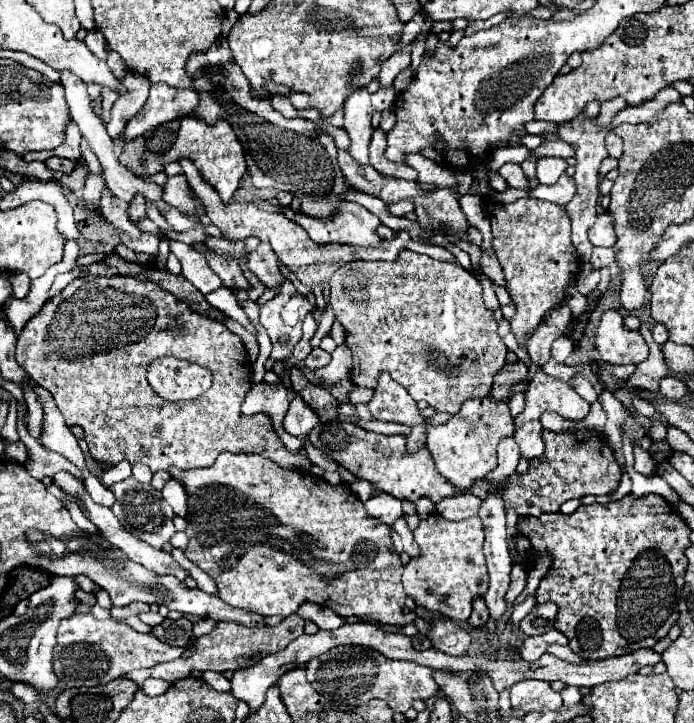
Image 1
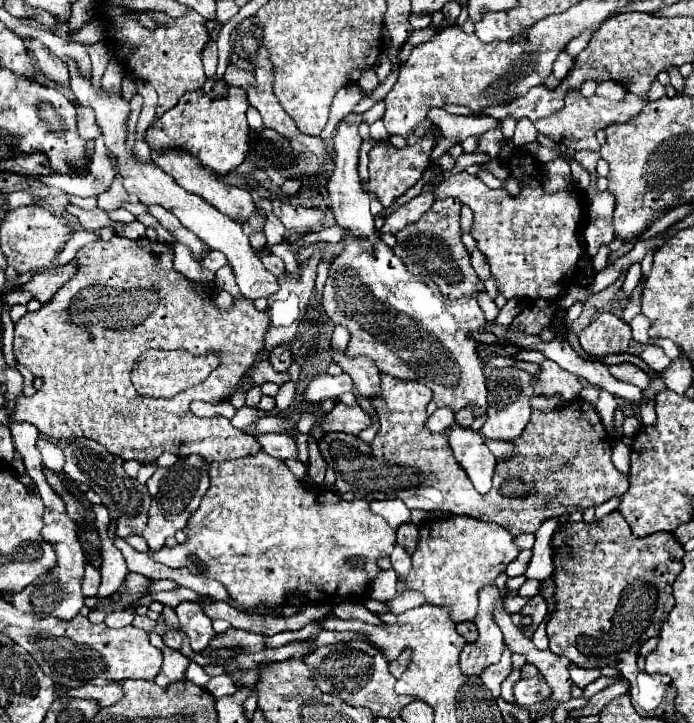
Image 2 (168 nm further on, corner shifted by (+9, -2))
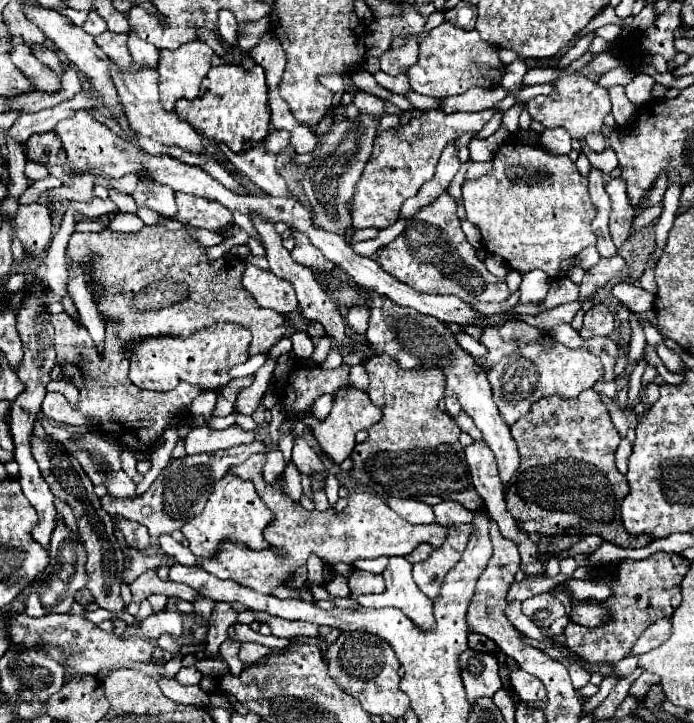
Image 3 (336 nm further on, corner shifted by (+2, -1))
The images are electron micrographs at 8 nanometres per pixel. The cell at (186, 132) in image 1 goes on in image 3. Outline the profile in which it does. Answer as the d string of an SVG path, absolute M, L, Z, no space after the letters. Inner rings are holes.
M218 65L212 67L196 99L180 99L176 103L178 115L188 121L198 133L214 141L224 141L232 151L242 151L246 139L258 145L268 135L270 125L270 105L264 69L254 65L252 69L242 69L242 65Z

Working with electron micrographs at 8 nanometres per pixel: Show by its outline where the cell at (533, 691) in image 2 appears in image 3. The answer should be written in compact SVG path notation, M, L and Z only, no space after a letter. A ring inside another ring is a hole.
M516 669L516 671L510 673L510 685L514 687L520 701L524 701L524 703L542 703L542 701L546 701L544 685L540 681L536 681L536 677L532 677L530 673L524 673L522 669Z

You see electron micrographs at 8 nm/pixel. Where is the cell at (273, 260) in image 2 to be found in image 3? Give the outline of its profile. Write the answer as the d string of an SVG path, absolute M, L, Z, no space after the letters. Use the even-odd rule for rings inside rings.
M235 210L232 212L234 223L238 224L242 229L244 229L249 236L256 238L260 243L262 243L262 239L259 233L254 229L250 219L241 214L239 211Z

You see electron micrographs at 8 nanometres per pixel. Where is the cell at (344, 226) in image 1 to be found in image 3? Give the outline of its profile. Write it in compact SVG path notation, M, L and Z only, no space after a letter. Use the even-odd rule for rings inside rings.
M218 143L222 153L228 157L228 161L242 171L244 175L248 175L262 191L266 191L268 195L276 195L276 197L292 197L292 193L288 191L284 179L276 173L276 155L266 153L262 145L256 147L244 147L244 151L234 153L228 149L228 145Z

